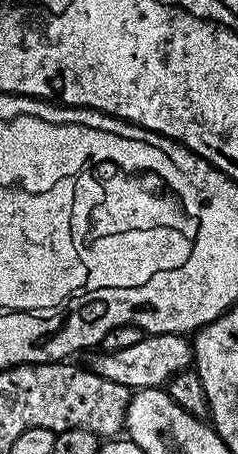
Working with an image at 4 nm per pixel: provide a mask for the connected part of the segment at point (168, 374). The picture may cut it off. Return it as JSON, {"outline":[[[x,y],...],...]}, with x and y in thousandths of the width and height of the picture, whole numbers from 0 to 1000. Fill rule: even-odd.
{"outline":[[[630,736],[597,740],[584,758],[550,758],[550,767],[408,775],[382,797],[403,824],[450,837],[483,837],[483,846],[538,850],[546,861],[634,859],[689,852],[739,826],[798,813],[811,793],[811,767],[798,747],[769,736]]]}

